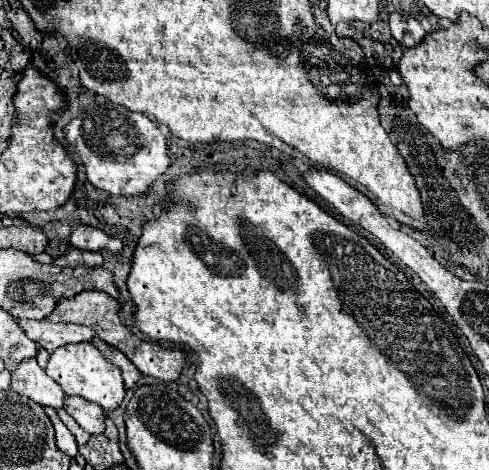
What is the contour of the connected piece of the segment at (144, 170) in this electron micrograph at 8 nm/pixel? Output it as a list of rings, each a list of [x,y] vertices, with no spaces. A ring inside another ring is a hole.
[[[101,103],[95,109],[89,109],[89,115],[75,117],[65,127],[65,135],[81,157],[89,183],[115,197],[139,197],[149,193],[151,185],[171,165],[167,139],[157,125],[149,117],[115,103]]]

